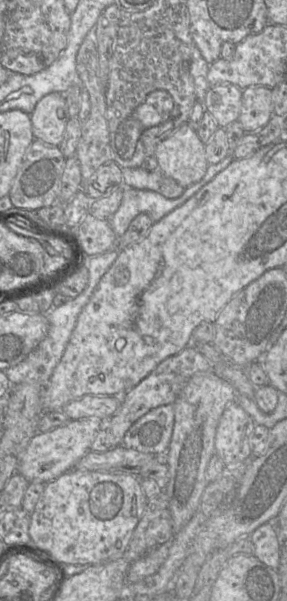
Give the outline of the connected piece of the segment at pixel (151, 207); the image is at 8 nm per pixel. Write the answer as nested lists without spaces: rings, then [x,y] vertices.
[[[229,154],[222,161],[216,164],[209,164],[204,177],[199,182],[185,188],[183,194],[175,199],[167,199],[157,191],[124,187],[121,204],[118,210],[108,220],[117,238],[125,233],[132,220],[141,213],[147,214],[153,221],[153,224],[161,220],[195,195],[218,173],[227,168],[234,159],[232,154]]]

